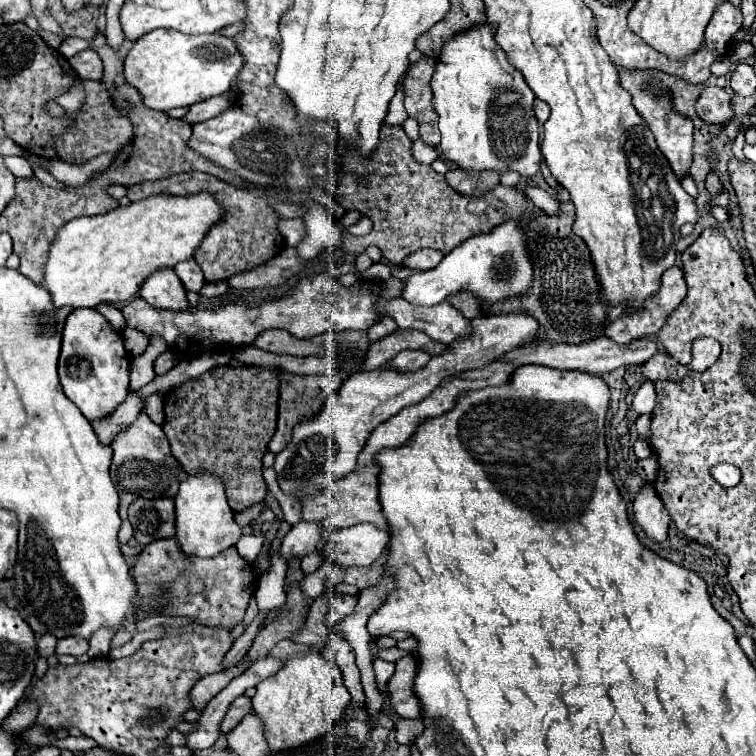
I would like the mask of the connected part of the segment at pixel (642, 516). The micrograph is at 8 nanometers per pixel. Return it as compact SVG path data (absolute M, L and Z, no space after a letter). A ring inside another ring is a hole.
M646 482L634 498L634 518L640 528L656 542L664 542L668 538L668 522L670 514L656 494L652 482Z

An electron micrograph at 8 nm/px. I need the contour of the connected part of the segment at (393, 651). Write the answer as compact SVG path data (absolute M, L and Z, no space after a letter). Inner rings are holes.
M388 648L388 650L378 650L378 658L386 660L386 662L396 662L400 658L404 658L408 652L400 650L400 648Z

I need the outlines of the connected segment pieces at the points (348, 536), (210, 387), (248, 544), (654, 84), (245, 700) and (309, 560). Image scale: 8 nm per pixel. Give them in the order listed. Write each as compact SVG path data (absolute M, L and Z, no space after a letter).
M356 524L346 530L334 530L322 554L334 566L370 566L386 550L390 534L372 524Z
M218 366L182 382L164 396L166 422L162 428L172 454L188 474L200 470L216 474L228 486L226 496L234 512L242 512L266 496L262 456L272 440L272 430L276 432L278 392L274 368Z
M264 522L260 534L242 536L242 538L238 540L236 550L238 550L238 554L240 554L246 562L254 562L254 560L258 558L258 552L260 552L260 548L262 548L262 544L264 544L264 534L266 534L268 530L270 530L270 524Z
M626 70L626 72L620 72L620 84L624 90L628 90L632 94L632 106L648 122L648 128L652 130L660 152L666 156L672 170L682 180L686 176L686 172L690 170L690 162L692 162L692 122L674 110L672 94L662 80L646 74L646 72L628 72Z
M238 696L238 698L230 704L230 708L228 708L228 714L224 716L224 724L220 722L220 732L226 734L228 730L232 730L232 728L250 712L250 708L252 708L250 698L248 698L248 696Z
M316 550L314 554L302 558L302 572L312 574L312 572L316 572L320 568L320 564L322 564L322 554L320 554L320 550Z

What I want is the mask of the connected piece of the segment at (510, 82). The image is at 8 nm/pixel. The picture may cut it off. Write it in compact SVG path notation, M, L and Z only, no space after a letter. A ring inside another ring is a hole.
M484 22L444 42L432 76L434 110L442 132L440 150L466 170L496 170L504 174L510 168L524 178L532 178L540 170L542 160L538 122L532 110L536 96L522 72L496 46L494 30L490 22Z

